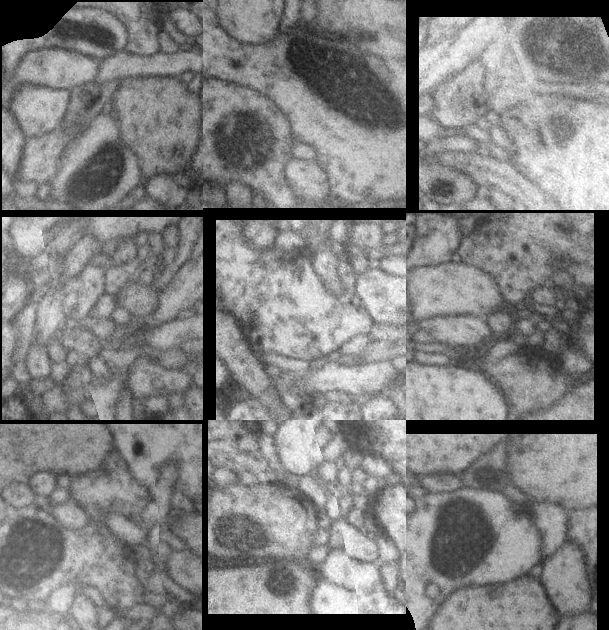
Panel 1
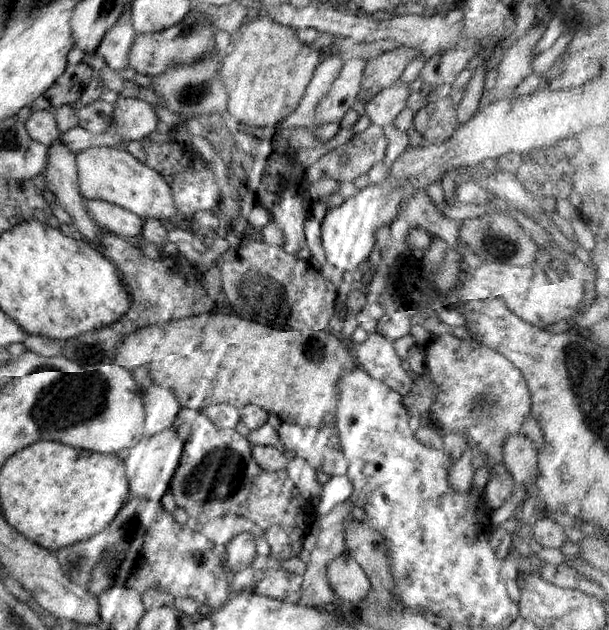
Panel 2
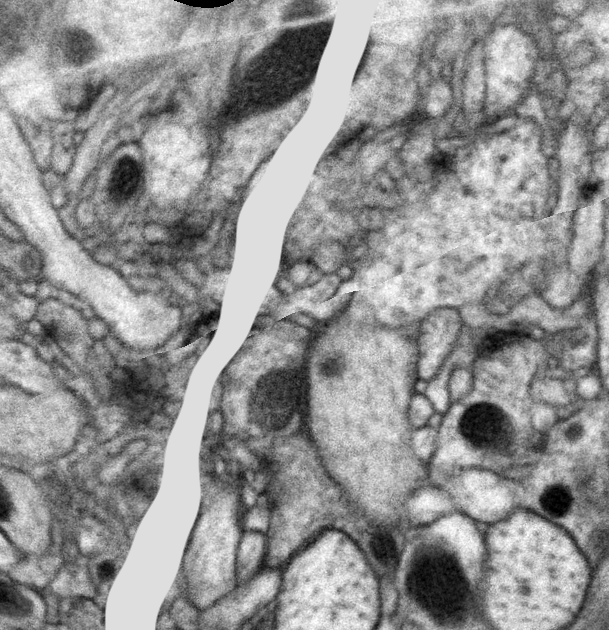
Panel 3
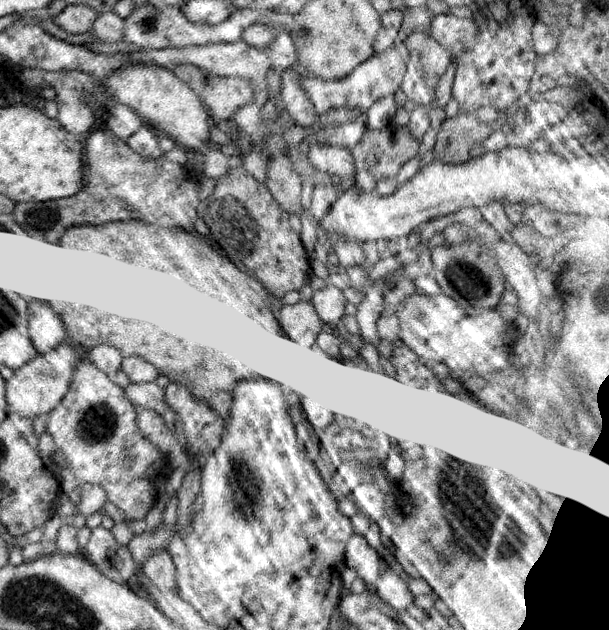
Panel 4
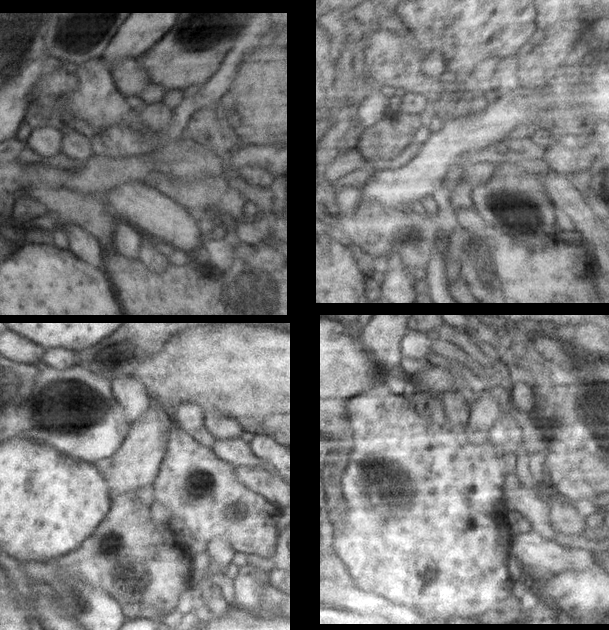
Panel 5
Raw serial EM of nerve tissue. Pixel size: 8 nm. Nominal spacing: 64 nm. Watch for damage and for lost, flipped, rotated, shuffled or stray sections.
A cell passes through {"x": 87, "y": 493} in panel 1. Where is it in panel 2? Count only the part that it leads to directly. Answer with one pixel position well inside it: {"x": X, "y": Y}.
{"x": 320, "y": 447}

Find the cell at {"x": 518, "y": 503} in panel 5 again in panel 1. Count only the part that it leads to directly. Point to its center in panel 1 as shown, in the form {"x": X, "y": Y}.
{"x": 236, "y": 134}

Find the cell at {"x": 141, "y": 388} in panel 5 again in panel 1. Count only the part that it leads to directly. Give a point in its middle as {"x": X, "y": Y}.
{"x": 551, "y": 520}

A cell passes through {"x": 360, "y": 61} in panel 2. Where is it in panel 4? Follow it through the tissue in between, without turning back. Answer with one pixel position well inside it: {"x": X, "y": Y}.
{"x": 386, "y": 73}

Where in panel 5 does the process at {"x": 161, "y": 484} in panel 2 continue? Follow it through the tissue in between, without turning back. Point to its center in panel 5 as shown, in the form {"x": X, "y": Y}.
{"x": 137, "y": 463}

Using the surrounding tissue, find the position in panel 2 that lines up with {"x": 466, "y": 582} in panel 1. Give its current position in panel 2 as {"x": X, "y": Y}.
{"x": 54, "y": 440}

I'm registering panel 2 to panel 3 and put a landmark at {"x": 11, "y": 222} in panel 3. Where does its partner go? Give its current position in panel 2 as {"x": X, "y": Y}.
{"x": 474, "y": 109}

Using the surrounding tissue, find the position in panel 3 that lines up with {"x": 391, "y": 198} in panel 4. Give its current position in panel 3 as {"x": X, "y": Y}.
{"x": 91, "y": 298}

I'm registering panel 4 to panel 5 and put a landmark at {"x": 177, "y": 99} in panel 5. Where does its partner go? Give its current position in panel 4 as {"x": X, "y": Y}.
{"x": 248, "y": 1}

